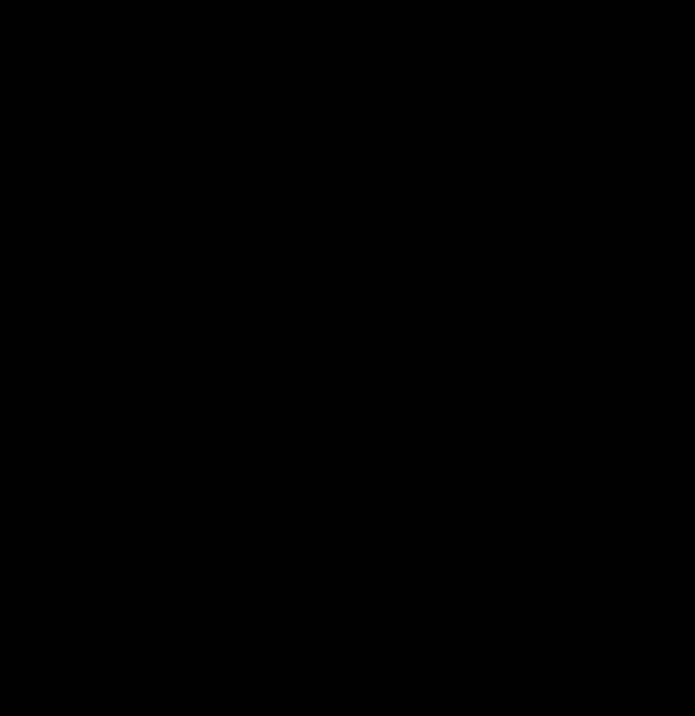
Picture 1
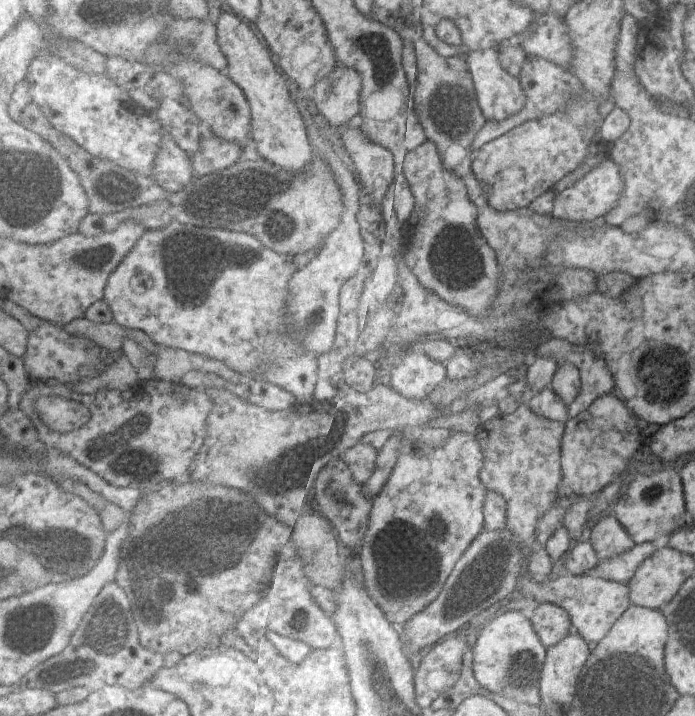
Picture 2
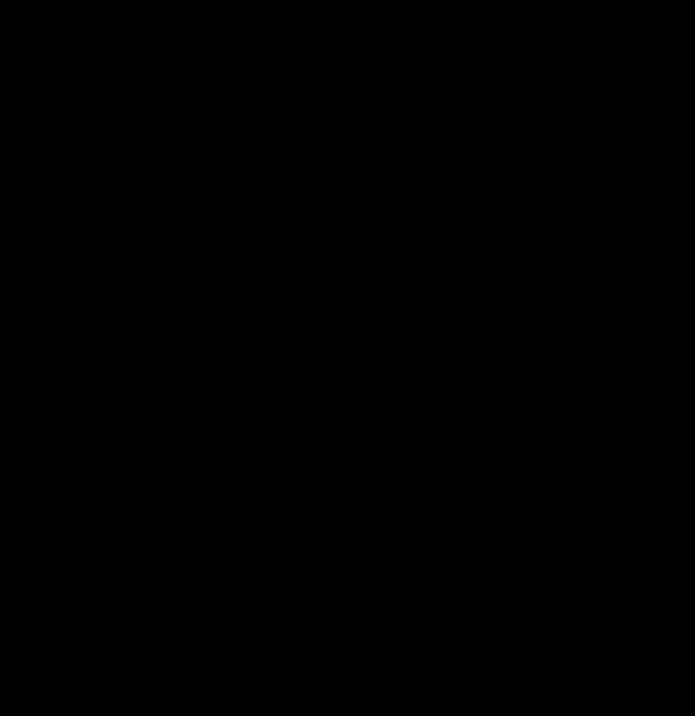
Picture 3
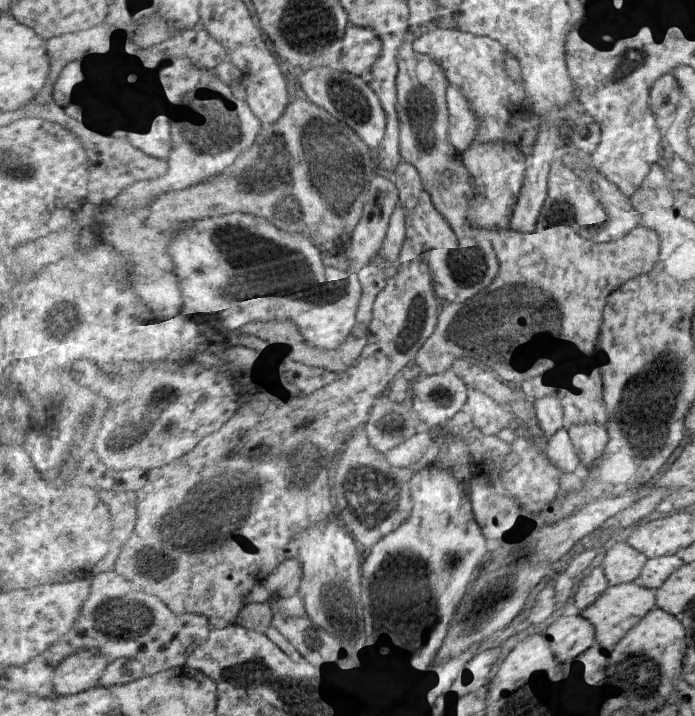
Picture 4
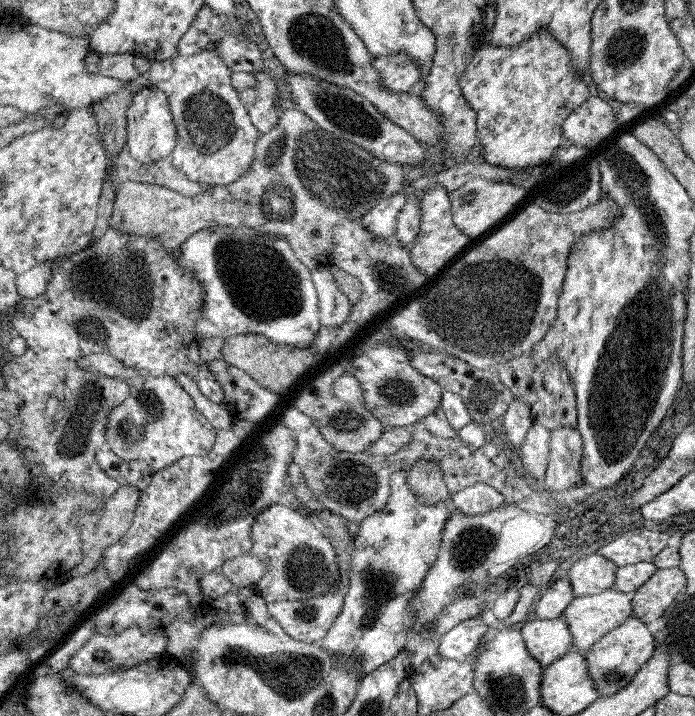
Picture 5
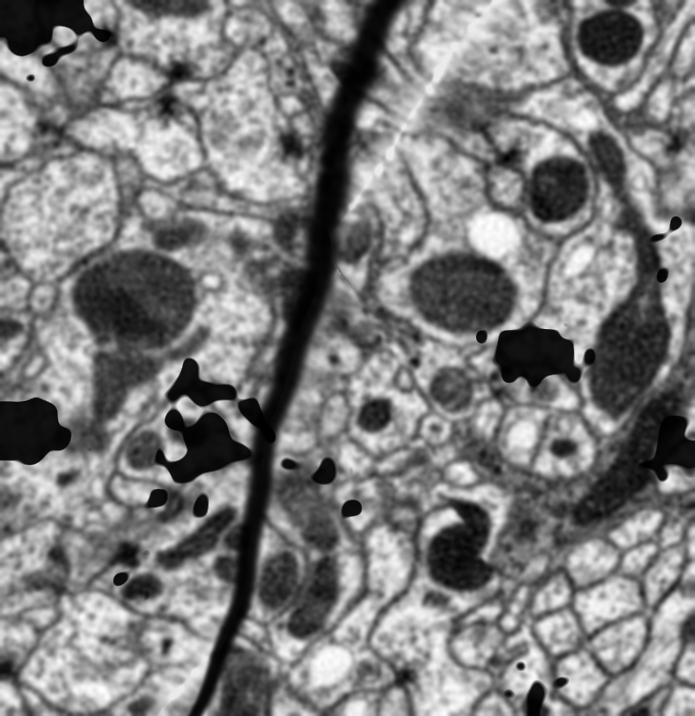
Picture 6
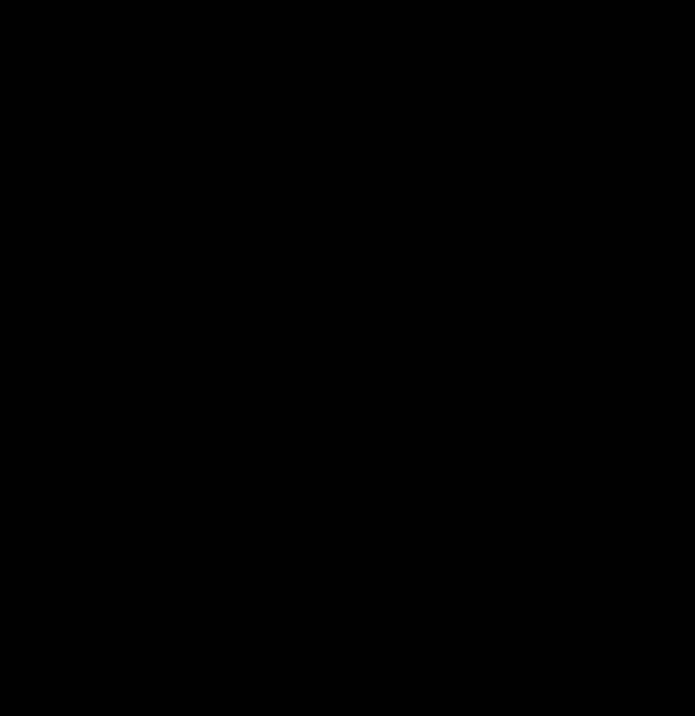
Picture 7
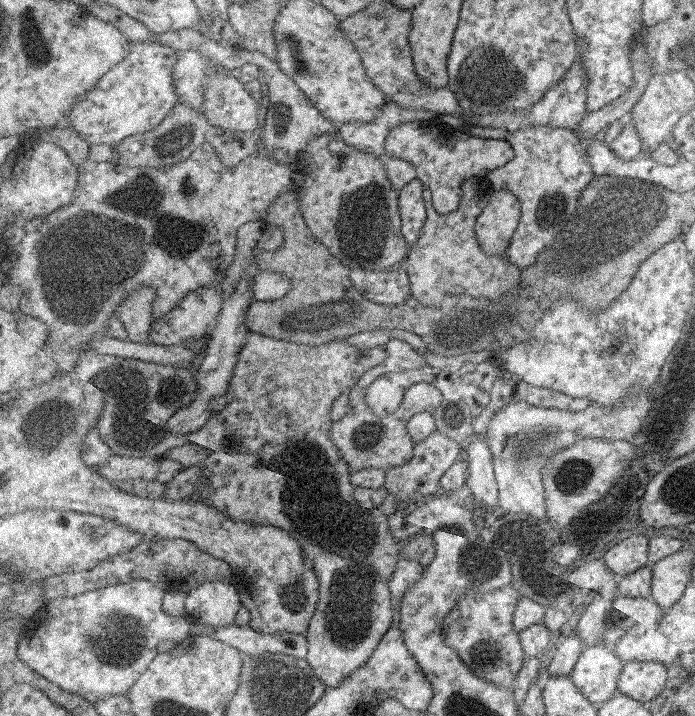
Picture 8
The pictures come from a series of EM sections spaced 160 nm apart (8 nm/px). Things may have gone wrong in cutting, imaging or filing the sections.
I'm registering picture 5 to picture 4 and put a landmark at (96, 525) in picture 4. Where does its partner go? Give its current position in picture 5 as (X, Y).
(101, 516)

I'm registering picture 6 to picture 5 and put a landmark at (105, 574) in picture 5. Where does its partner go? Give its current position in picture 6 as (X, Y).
(107, 595)

